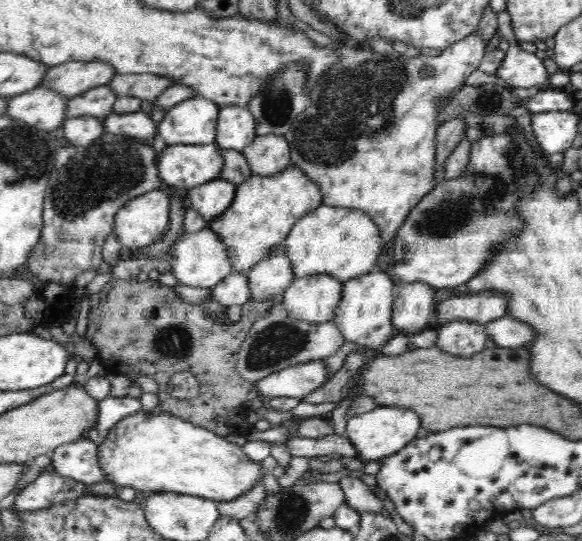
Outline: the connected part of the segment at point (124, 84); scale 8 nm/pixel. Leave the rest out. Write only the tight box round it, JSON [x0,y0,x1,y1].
[107,74,175,101]

